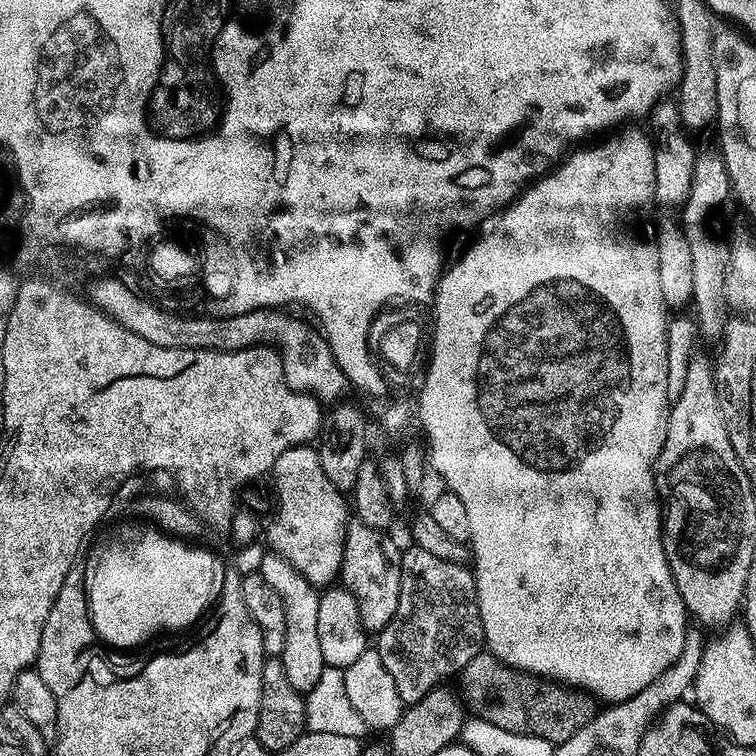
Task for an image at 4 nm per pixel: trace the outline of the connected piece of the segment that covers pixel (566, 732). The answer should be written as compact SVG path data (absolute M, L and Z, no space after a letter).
M487 650L480 651L464 667L459 680L464 686L462 698L467 711L475 719L494 722L494 726L510 730L510 734L546 738L553 746L574 738L574 734L589 724L598 711L598 701L591 692L512 668Z

